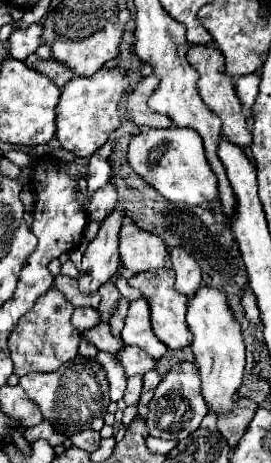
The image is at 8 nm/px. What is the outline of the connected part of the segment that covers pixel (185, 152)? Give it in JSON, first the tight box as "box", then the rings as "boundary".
{"box":[129,126,219,206],"boundary":[[[171,126],[167,130],[141,132],[129,144],[129,164],[169,202],[199,206],[203,202],[219,200],[217,176],[205,158],[201,136],[195,130]]]}

